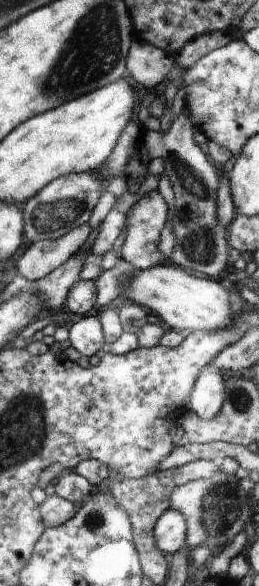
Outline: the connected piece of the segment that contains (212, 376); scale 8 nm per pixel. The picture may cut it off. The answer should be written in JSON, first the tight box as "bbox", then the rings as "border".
{"bbox":[190,365,227,419],"border":[[[210,365],[199,374],[198,383],[190,397],[190,410],[201,419],[217,419],[222,413],[227,398],[225,378]]]}

